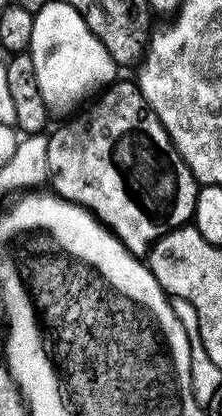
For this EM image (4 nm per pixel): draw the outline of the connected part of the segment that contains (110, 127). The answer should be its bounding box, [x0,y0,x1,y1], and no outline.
[47,82,201,258]

